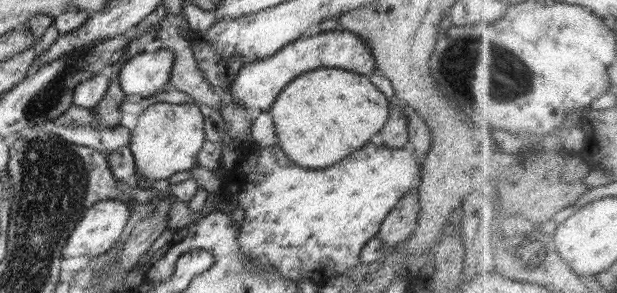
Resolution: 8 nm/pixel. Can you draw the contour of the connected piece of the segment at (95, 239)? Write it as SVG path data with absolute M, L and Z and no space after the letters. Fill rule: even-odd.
M108 199L95 202L92 208L88 208L84 213L76 228L72 230L66 246L62 248L62 258L74 258L75 256L86 256L86 254L99 256L108 252L130 231L126 224L131 214L132 210L124 201Z

